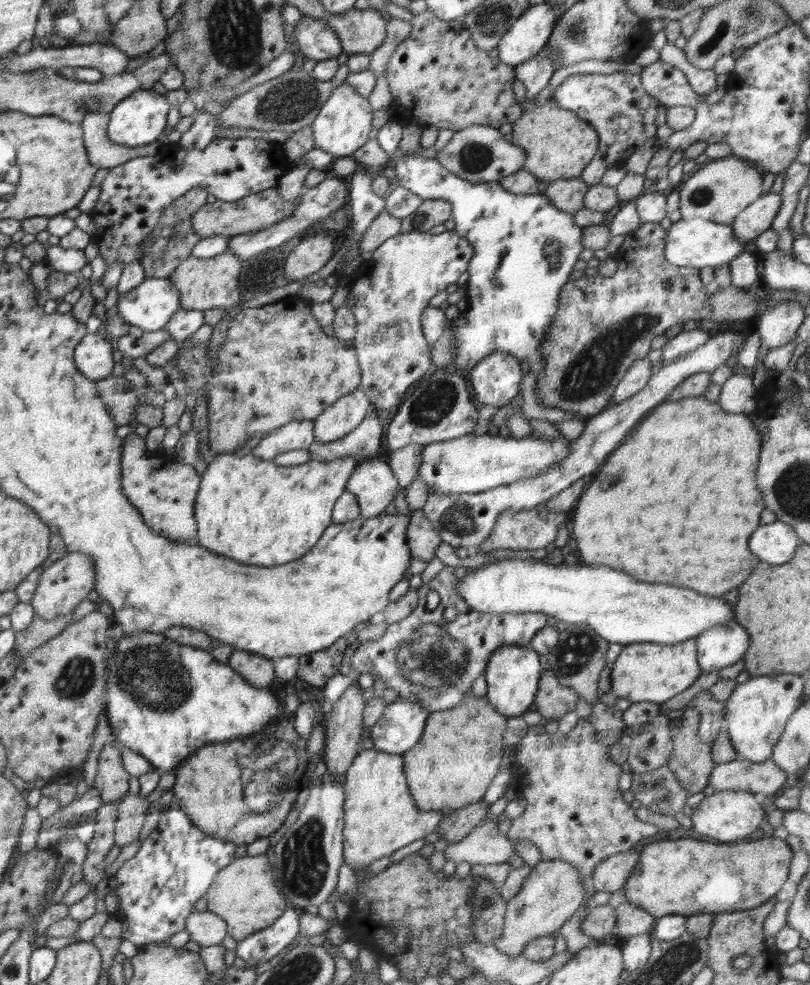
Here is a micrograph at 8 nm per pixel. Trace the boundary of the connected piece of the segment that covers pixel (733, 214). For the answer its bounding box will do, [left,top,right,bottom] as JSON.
[678,155,764,224]

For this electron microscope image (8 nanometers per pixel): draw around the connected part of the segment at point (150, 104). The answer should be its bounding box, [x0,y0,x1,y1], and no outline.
[107,89,170,147]

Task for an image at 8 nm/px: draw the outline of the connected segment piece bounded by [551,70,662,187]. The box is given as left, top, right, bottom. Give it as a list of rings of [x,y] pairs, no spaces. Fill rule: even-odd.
[[[620,70],[606,75],[596,73],[571,75],[560,83],[551,99],[555,100],[562,108],[577,113],[578,118],[592,125],[599,136],[599,149],[595,152],[594,158],[588,163],[588,166],[585,166],[580,176],[589,187],[598,185],[608,169],[614,166],[622,166],[632,152],[637,151],[649,138],[656,136],[658,127],[654,122],[656,122],[656,116],[658,116],[658,108],[662,104],[657,98],[652,97],[645,91],[645,87],[637,74]]]

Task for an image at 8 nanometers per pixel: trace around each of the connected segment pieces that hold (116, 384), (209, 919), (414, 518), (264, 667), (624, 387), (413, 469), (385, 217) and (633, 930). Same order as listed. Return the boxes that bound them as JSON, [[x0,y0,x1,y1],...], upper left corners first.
[[97,377,136,426],[185,910,227,947],[407,510,443,562],[227,651,275,688],[611,356,654,404],[389,445,422,489],[359,210,401,252],[613,901,656,938]]

